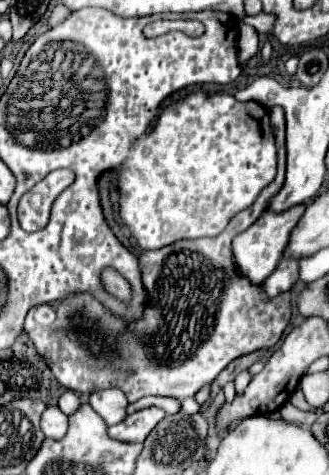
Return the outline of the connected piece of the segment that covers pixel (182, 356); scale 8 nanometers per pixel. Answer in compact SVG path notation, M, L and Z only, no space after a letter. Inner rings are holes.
M280 106L269 109L271 129L277 143L277 177L271 185L267 185L257 201L247 209L237 213L227 229L217 237L201 237L201 239L181 239L173 245L167 245L157 251L143 251L139 255L139 263L143 267L143 283L149 293L145 317L135 325L125 325L121 319L111 317L97 299L91 295L75 295L51 305L37 305L27 313L25 333L33 341L37 353L45 359L55 379L79 393L93 393L109 387L119 387L127 399L133 403L147 395L185 399L193 397L203 385L211 385L215 377L237 357L249 355L259 349L271 349L283 335L289 317L291 317L291 293L281 293L273 299L265 297L263 285L249 283L241 271L237 271L231 241L245 229L249 229L259 215L269 207L271 199L279 193L285 179L285 119ZM101 355L113 355L105 365L101 365Z

